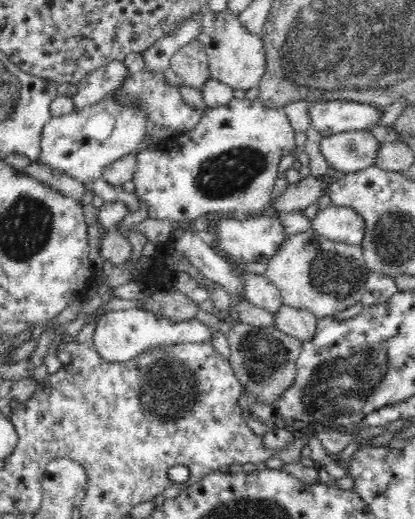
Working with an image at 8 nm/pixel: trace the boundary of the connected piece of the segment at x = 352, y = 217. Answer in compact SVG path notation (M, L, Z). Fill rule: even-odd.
M329 204L312 219L312 230L329 241L360 245L365 222L354 210Z

